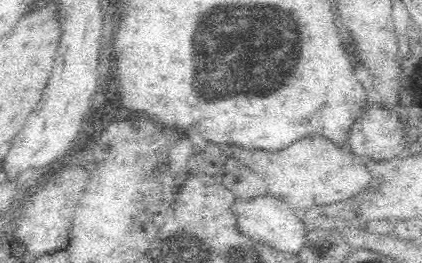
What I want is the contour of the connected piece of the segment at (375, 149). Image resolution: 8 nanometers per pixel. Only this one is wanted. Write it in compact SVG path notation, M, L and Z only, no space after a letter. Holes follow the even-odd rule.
M368 102L356 118L354 118L350 134L348 134L348 142L354 152L372 156L374 160L396 158L402 154L404 124L400 122L400 116L396 112L382 108L380 102ZM364 110L368 110L368 114L374 114L376 118L366 120L362 116Z

